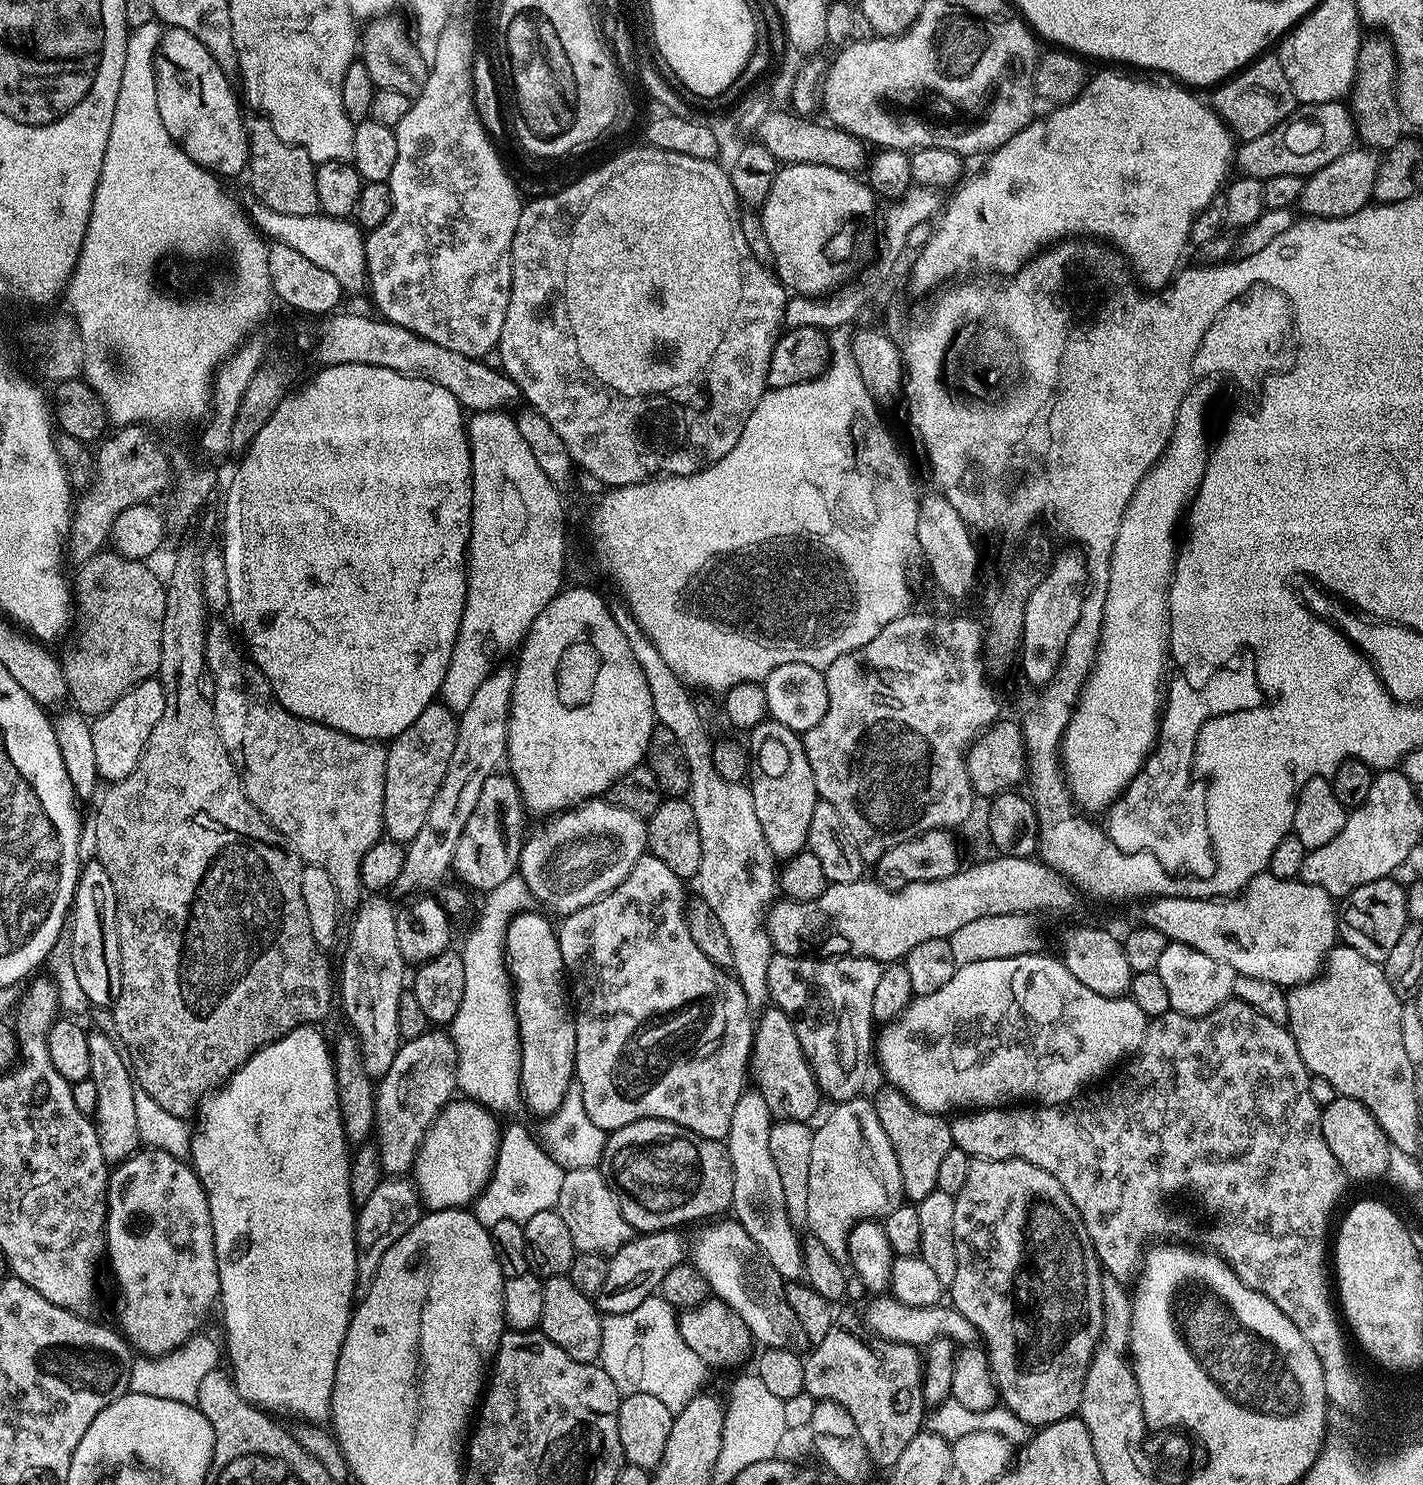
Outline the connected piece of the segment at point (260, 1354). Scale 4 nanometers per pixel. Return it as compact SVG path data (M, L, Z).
M305 1026L290 1030L290 1034L286 1034L282 1039L276 1040L273 1044L268 1044L264 1048L259 1048L242 1067L236 1072L233 1072L232 1077L229 1078L229 1080L224 1081L221 1087L205 1096L198 1105L198 1115L195 1117L195 1120L197 1119L196 1128L194 1124L194 1131L191 1133L192 1150L190 1153L190 1163L193 1170L196 1172L196 1177L199 1178L202 1182L202 1186L206 1190L206 1198L208 1199L208 1205L210 1206L210 1218L212 1219L212 1229L214 1230L214 1250L216 1251L218 1278L220 1279L218 1312L221 1312L221 1314L224 1315L224 1340L222 1339L222 1344L226 1349L226 1364L228 1360L229 1366L227 1365L227 1367L230 1369L232 1384L236 1387L238 1394L247 1404L254 1404L257 1408L269 1414L289 1412L290 1415L297 1416L298 1419L304 1420L300 1422L307 1422L312 1426L323 1425L332 1414L332 1395L334 1394L334 1376L338 1370L338 1356L342 1354L342 1342L346 1342L346 1332L352 1321L352 1310L358 1300L357 1268L359 1266L358 1249L356 1244L356 1217L358 1208L352 1198L352 1158L350 1155L350 1141L347 1133L344 1132L344 1113L342 1111L340 1095L336 1089L334 1052L330 1047L329 1041L328 1044L324 1041L324 1036L319 1032L320 1030L321 1029L316 1026Z

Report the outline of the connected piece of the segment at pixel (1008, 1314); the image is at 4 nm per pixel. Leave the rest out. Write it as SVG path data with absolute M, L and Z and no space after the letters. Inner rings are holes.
M973 1159L970 1174L966 1177L966 1186L962 1186L962 1190L958 1190L955 1198L954 1246L958 1258L958 1274L954 1274L954 1282L950 1286L950 1292L952 1292L950 1304L960 1311L975 1328L1052 1328L1052 1332L1046 1334L1048 1338L1044 1340L1044 1344L1046 1344L1044 1354L1052 1354L1052 1362L1048 1362L1048 1360L1042 1362L1044 1366L1038 1366L1038 1370L1036 1370L1036 1366L1034 1366L1034 1370L1024 1366L1026 1370L1022 1374L1022 1370L1016 1368L1014 1358L996 1358L996 1360L1000 1360L1000 1364L996 1364L998 1370L992 1372L992 1377L996 1383L999 1399L1004 1407L1009 1408L1022 1422L1036 1430L1043 1428L1045 1424L1053 1424L1059 1420L1065 1420L1068 1416L1077 1415L1080 1411L1084 1384L1087 1382L1087 1372L1091 1368L1092 1359L1095 1358L1096 1348L1102 1343L1103 1326L1106 1321L1106 1314L1104 1314L1105 1277L1102 1275L1100 1260L1096 1257L1096 1252L1088 1248L1087 1236L1084 1234L1086 1226L1082 1222L1082 1214L1076 1209L1074 1202L1070 1202L1066 1190L1058 1182L1056 1176L1046 1174L1046 1170L1025 1160Z

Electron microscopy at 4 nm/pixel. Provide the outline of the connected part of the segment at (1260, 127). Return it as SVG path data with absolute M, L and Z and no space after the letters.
M1276 54L1257 56L1251 64L1223 81L1213 92L1216 93L1213 94L1212 100L1210 99L1211 107L1216 109L1221 120L1244 142L1274 130L1298 107L1294 90L1290 90L1290 82L1282 71L1282 62Z

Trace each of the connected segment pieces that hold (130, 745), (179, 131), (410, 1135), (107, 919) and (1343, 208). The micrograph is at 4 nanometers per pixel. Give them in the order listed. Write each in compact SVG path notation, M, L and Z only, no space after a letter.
M159 679L143 680L134 686L110 710L91 721L94 738L94 762L98 762L98 770L105 781L115 782L126 778L138 766L140 755L144 753L146 742L158 726L162 714L166 710L166 693Z
M168 28L161 40L163 44L188 44L192 52L184 52L188 56L188 64L156 64L156 81L158 82L158 114L162 114L162 126L170 134L174 143L180 145L195 164L201 168L217 174L221 172L224 176L236 176L245 171L248 166L248 129L246 127L246 116L240 113L240 104L236 101L236 92L232 89L229 73L221 68L217 60L212 59L211 54L198 42L198 38L188 40L188 32L181 28Z
M429 1030L418 1038L403 1041L390 1070L379 1077L374 1128L377 1135L380 1134L380 1157L389 1177L403 1177L415 1165L416 1153L432 1124L439 1119L449 1100L457 1095L458 1068L459 1051L451 1035L444 1030Z
M92 858L83 865L80 880L76 883L76 893L70 909L70 950L74 962L74 975L82 985L93 1009L111 1009L122 990L122 966L120 965L120 935L116 921L116 895L110 874L100 861Z
M1353 146L1348 152L1334 158L1329 165L1322 166L1304 181L1299 207L1305 208L1312 218L1340 218L1349 216L1373 203L1374 182L1378 178L1381 157L1367 146Z

